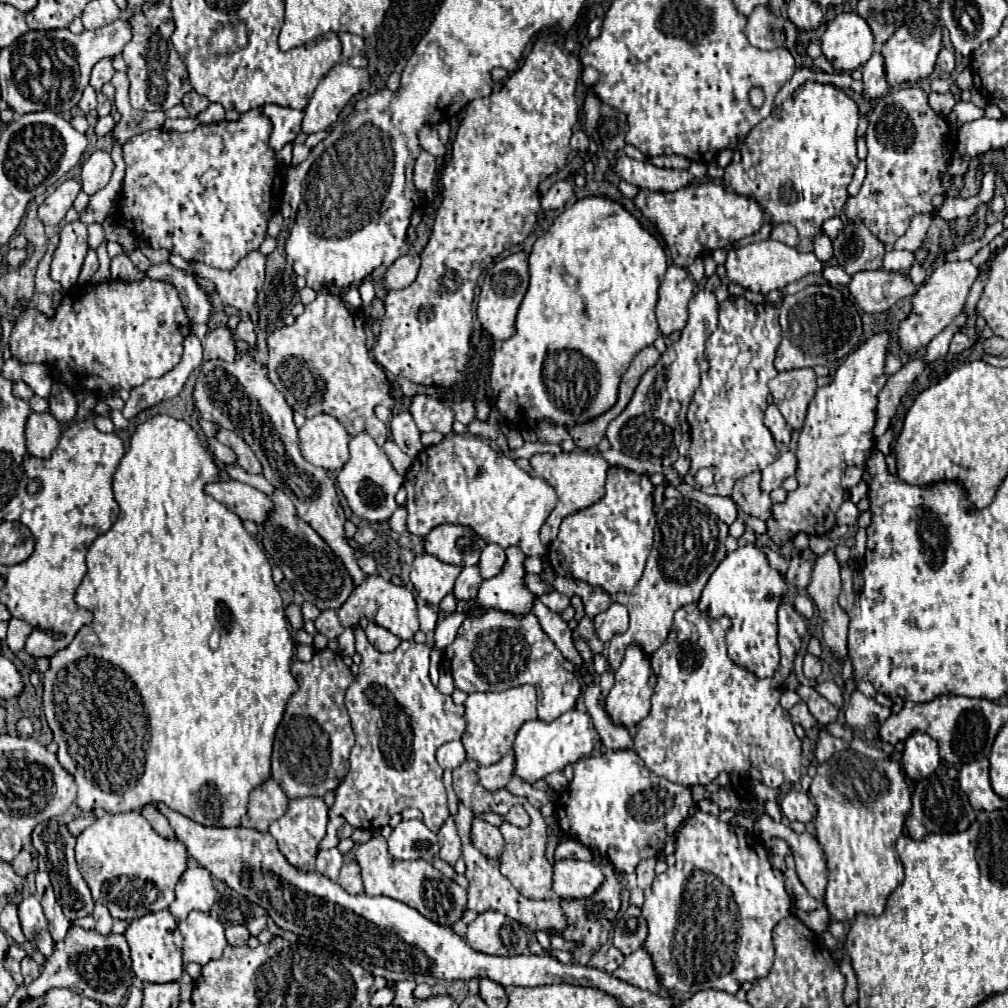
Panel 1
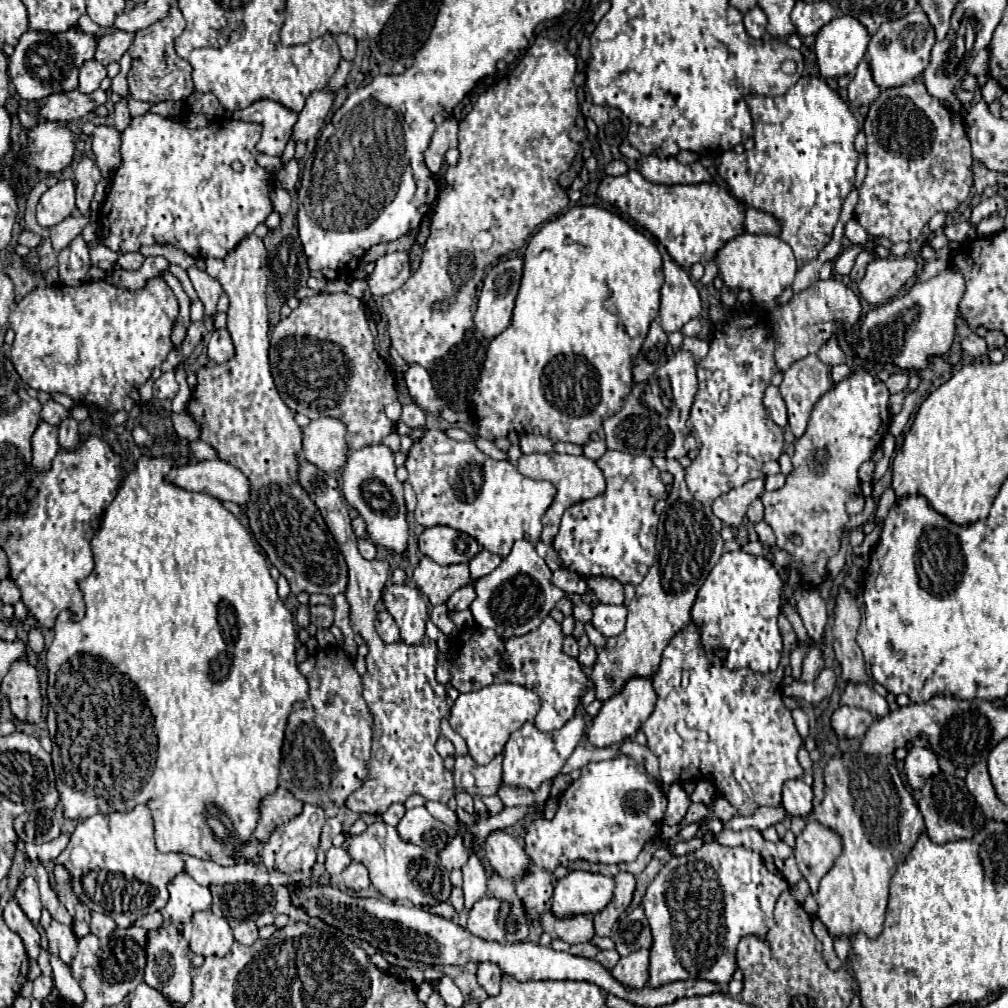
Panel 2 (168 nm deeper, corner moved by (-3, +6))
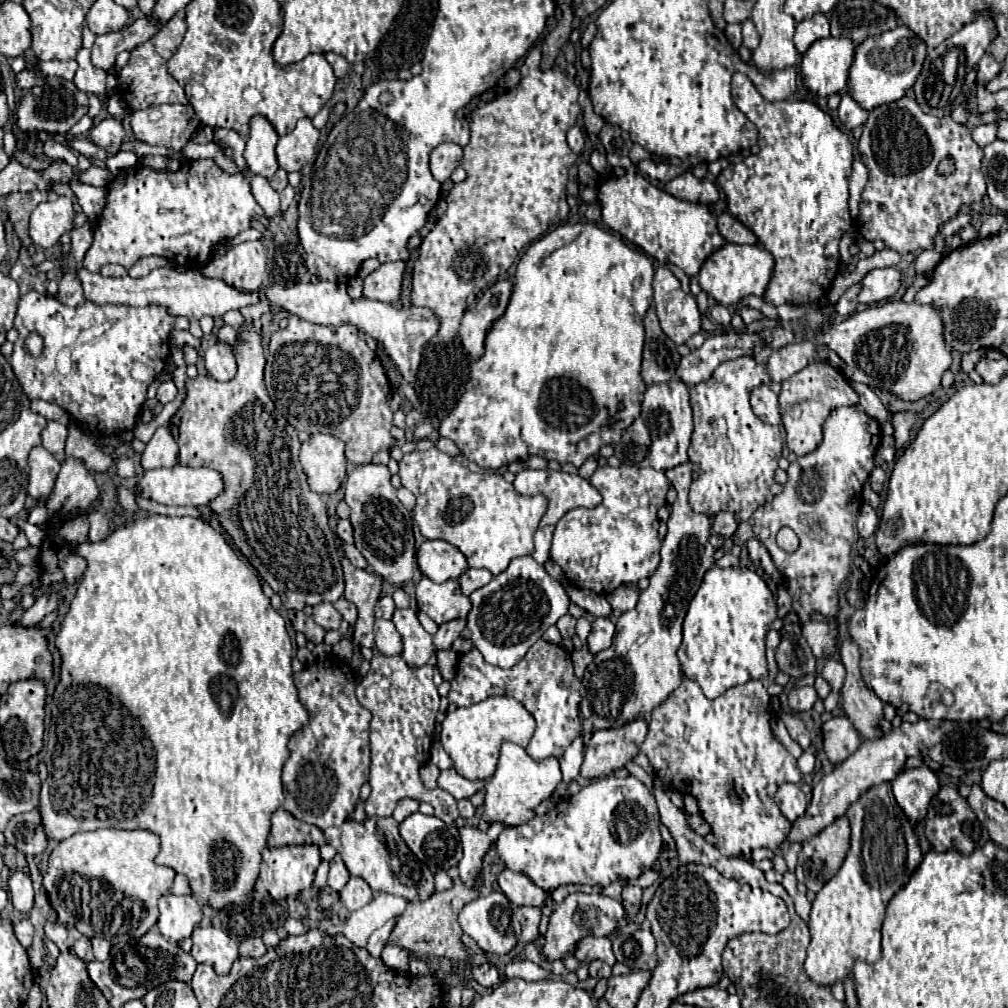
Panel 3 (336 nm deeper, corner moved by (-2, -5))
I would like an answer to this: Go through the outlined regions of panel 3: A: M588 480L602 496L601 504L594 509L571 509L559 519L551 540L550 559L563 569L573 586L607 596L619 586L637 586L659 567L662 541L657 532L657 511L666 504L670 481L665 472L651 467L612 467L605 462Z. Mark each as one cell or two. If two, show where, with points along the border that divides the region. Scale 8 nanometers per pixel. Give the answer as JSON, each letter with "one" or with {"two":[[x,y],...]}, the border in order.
{"A":"one"}

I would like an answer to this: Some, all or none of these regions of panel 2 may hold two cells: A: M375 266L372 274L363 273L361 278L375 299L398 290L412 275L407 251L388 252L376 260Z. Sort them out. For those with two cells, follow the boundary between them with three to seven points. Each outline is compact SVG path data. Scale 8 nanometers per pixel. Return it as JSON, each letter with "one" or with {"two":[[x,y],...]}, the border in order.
{"A":"one"}

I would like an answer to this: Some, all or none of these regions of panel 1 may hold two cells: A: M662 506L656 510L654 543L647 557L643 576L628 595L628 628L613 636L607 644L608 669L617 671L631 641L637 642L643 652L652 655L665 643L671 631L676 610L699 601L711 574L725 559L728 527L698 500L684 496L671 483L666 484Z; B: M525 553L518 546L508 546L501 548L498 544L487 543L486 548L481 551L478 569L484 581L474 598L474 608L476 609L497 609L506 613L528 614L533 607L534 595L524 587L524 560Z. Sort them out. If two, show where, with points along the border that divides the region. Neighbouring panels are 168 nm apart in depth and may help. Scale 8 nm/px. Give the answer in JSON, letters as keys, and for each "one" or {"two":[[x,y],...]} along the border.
{"A":"one","B":{"two":[[505,549],[506,557],[500,571],[492,577],[484,579]]}}

